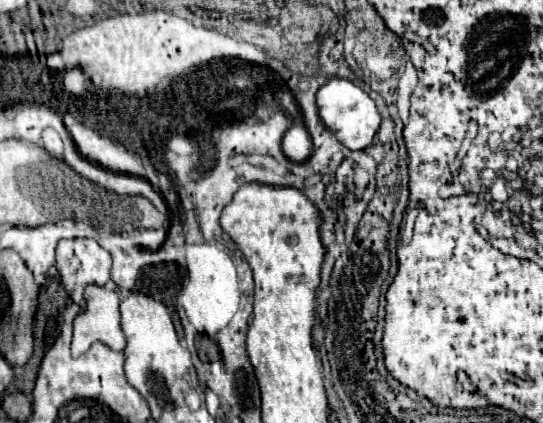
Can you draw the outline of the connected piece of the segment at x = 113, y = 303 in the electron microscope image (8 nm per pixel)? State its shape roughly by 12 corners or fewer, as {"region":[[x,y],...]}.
{"region":[[88,285],[72,355],[94,341],[122,351],[118,293]]}

